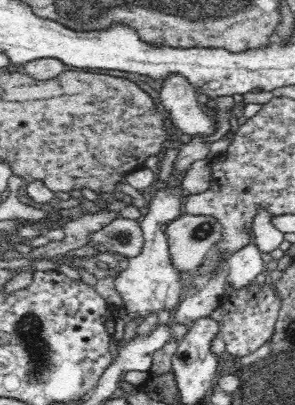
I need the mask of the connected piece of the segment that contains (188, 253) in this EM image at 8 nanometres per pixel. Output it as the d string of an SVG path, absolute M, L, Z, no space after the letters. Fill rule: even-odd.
M186 213L167 224L168 252L178 273L201 267L206 252L222 240L219 220Z

